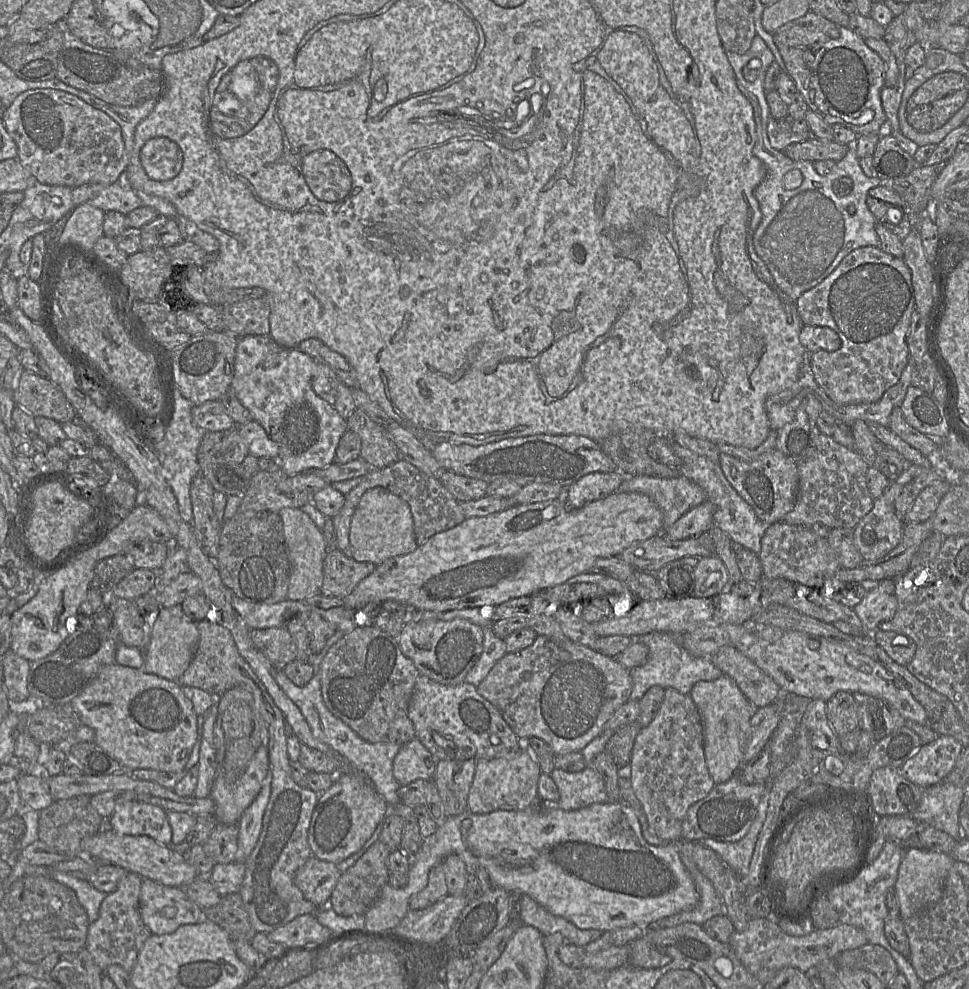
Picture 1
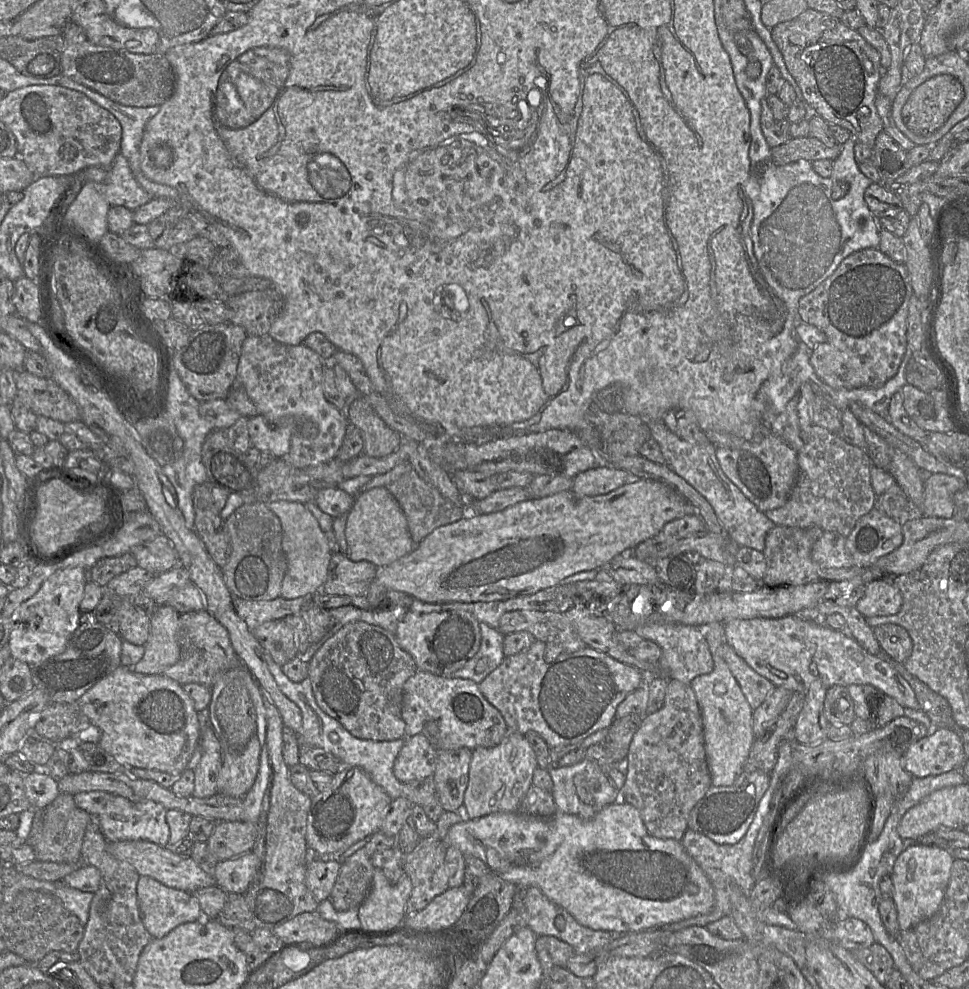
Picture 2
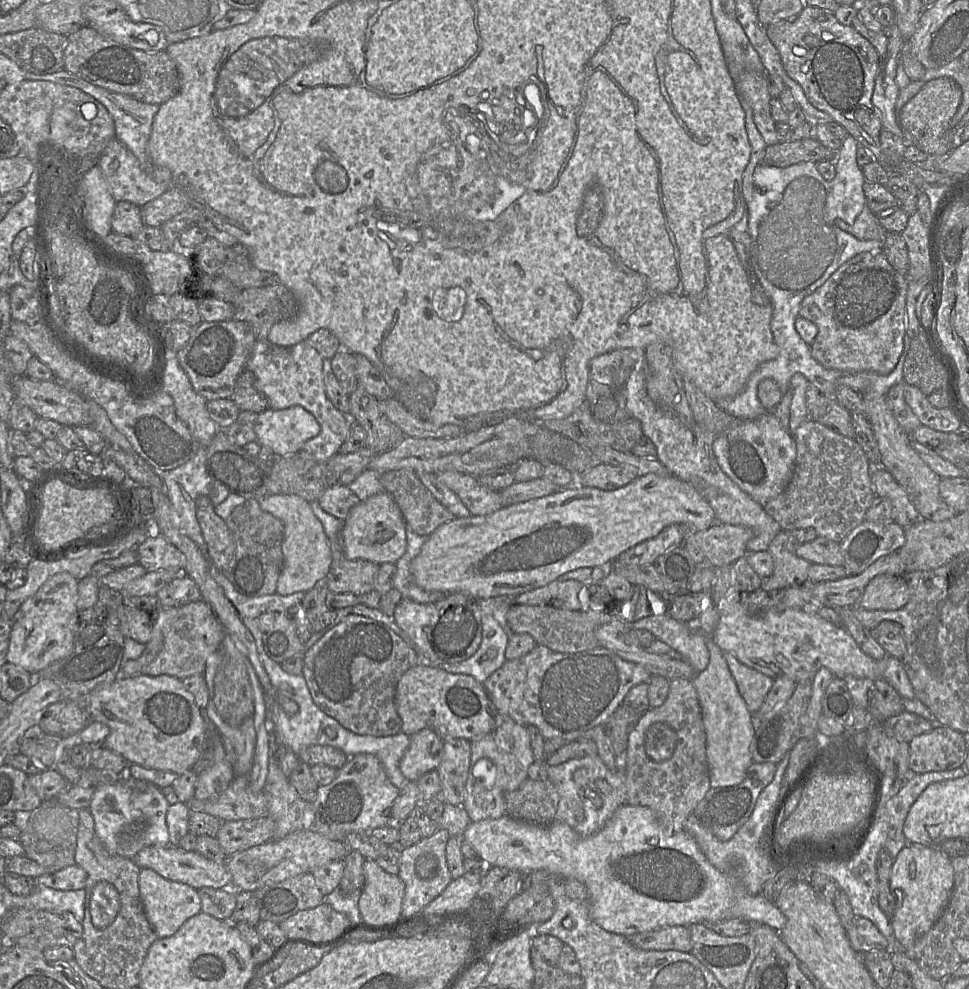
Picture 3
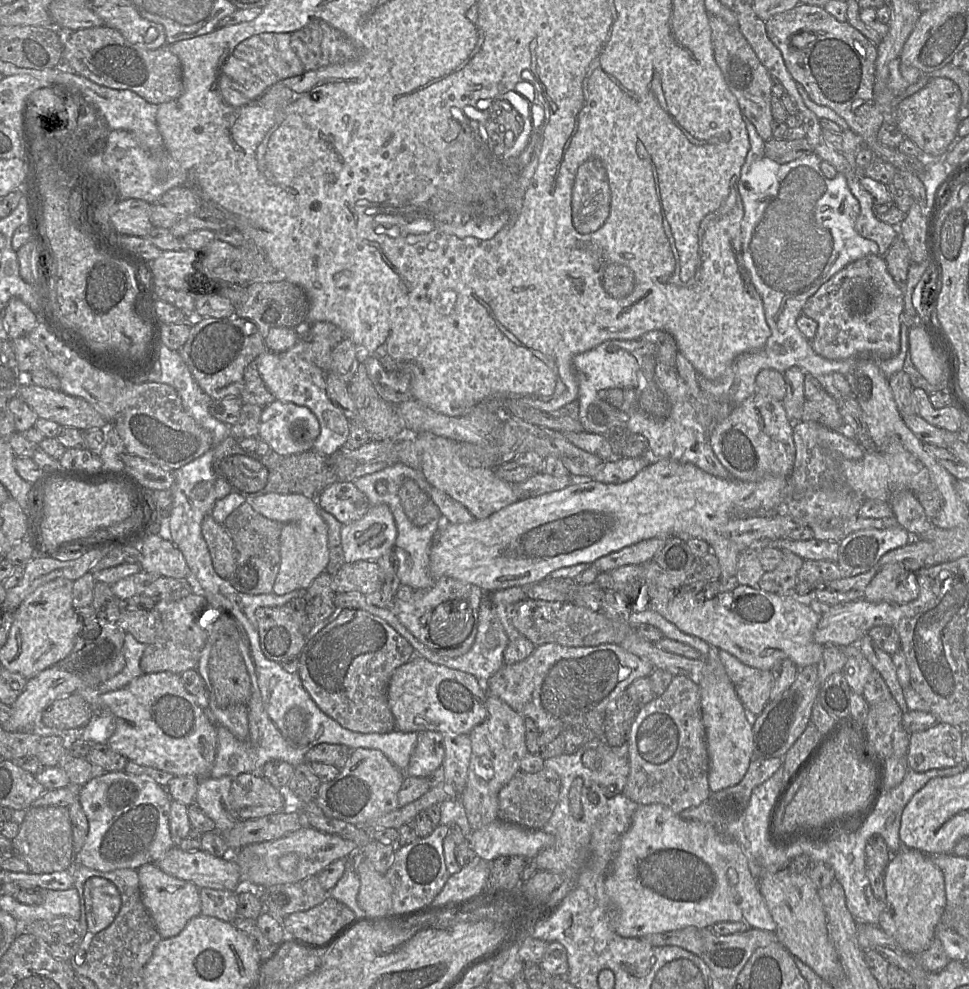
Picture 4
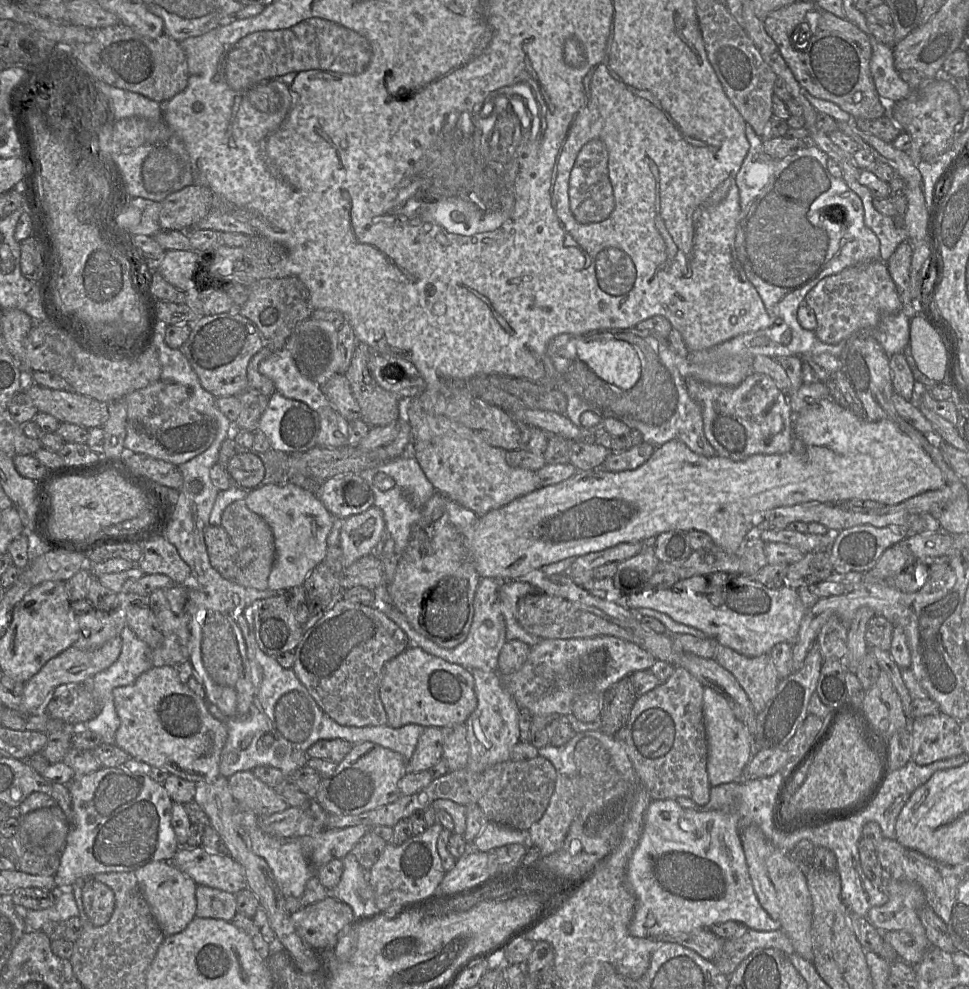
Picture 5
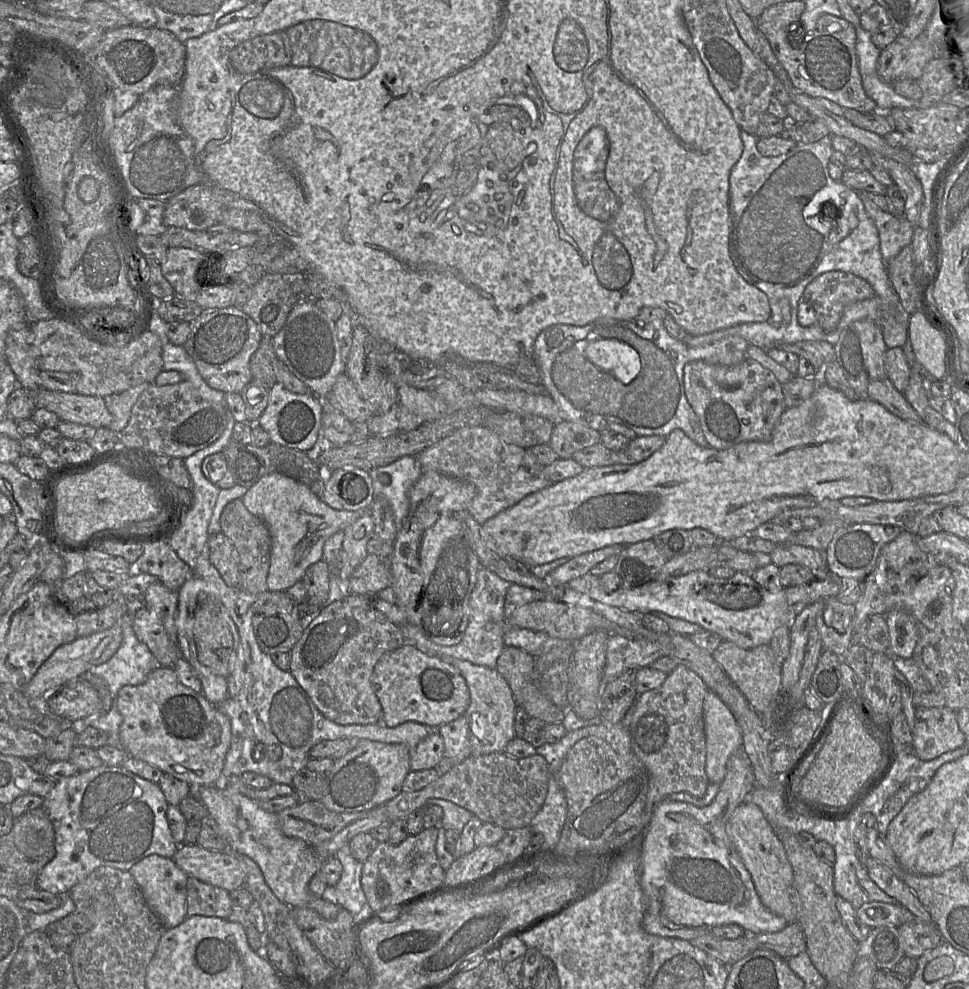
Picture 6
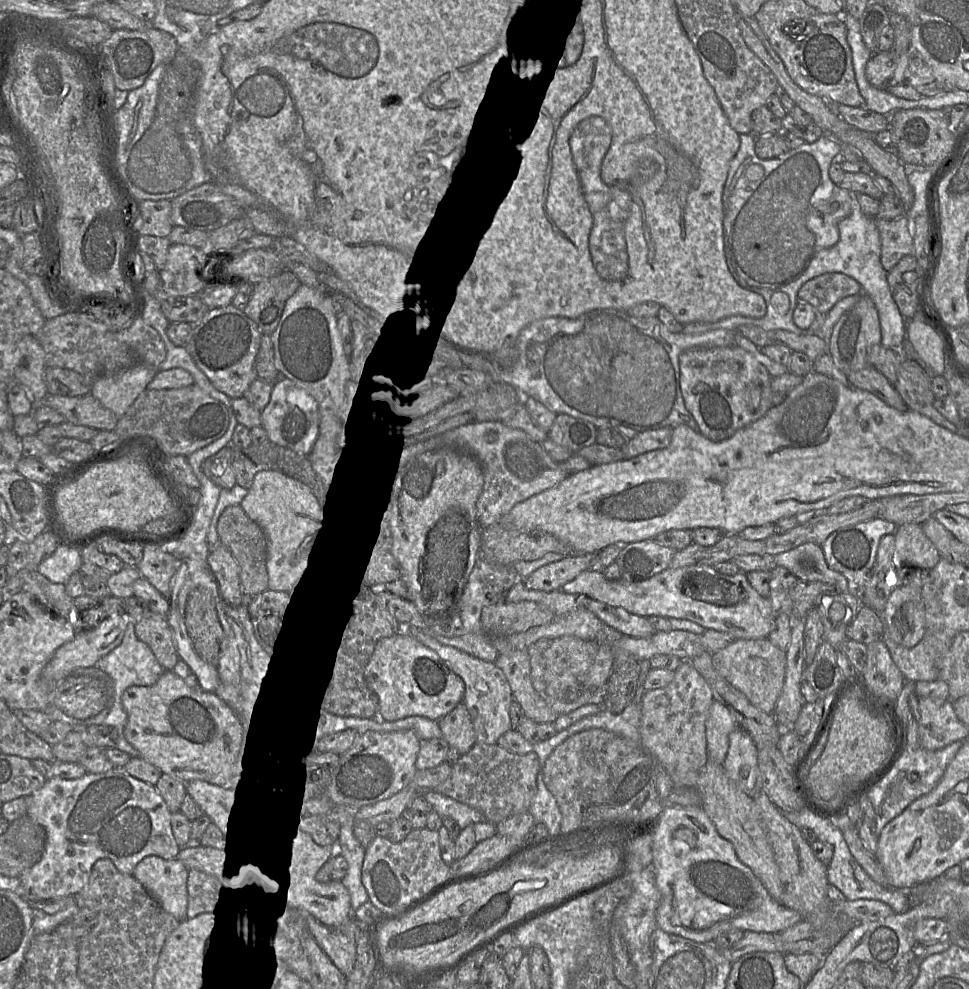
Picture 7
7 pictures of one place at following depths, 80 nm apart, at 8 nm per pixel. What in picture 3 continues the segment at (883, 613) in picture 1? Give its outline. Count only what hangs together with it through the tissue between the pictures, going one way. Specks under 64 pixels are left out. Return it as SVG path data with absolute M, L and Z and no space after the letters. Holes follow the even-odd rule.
M878 575L866 586L858 605L866 610L899 610L910 599L903 576Z

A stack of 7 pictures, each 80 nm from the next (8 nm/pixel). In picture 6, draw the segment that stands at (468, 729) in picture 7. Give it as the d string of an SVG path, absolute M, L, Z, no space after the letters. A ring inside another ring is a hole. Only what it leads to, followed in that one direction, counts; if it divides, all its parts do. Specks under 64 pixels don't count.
M465 714L452 722L441 725L436 731L444 742L444 756L450 758L454 765L472 755Z

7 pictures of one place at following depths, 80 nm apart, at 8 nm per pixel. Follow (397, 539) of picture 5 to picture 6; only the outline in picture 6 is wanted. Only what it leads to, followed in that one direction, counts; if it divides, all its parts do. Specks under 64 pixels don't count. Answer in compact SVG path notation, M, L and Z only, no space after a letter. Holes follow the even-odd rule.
M404 456L401 457L394 462L381 466L378 468L371 469L369 474L372 479L373 489L374 489L374 498L384 498L385 501L390 506L393 516L394 522L397 528L397 532L401 529L404 520L409 514L410 510L410 490L413 485L419 480L422 475L422 467L417 459L414 456ZM380 474L388 474L390 476L390 483L388 485L384 485L379 481Z

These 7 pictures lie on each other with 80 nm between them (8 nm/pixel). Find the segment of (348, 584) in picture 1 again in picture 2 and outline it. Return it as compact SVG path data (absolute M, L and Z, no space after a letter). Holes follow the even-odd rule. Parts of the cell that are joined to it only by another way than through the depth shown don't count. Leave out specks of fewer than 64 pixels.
M341 552L332 555L328 577L322 587L327 595L348 596L366 595L376 578L378 567L368 561L354 562Z

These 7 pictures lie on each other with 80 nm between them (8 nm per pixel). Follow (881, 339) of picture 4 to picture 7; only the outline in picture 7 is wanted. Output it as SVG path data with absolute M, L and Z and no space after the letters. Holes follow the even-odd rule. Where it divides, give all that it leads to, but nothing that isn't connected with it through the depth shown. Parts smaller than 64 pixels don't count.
M825 273L807 281L799 290L798 299L811 304L818 314L826 314L841 299L862 293L862 286L852 277L844 273Z

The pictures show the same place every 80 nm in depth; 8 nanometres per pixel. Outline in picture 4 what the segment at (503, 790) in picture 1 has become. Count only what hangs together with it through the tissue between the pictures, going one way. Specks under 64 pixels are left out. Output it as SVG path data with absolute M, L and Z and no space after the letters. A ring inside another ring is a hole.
M489 692L486 697L486 708L486 719L469 733L471 756L467 782L460 796L473 831L497 820L499 791L520 771L520 762L528 753L524 717Z

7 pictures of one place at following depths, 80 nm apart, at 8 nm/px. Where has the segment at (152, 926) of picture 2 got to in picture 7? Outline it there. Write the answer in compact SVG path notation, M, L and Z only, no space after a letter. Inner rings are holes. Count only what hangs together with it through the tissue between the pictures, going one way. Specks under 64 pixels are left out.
M156 855L142 859L133 871L133 877L178 921L186 916L187 876L188 869L179 859L163 859Z

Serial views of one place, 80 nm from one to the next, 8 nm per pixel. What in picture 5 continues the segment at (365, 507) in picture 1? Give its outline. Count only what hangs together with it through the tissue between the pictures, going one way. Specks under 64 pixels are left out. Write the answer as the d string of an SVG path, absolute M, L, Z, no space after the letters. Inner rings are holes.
M375 506L345 519L340 532L343 568L372 554L385 531L386 523L383 512Z

